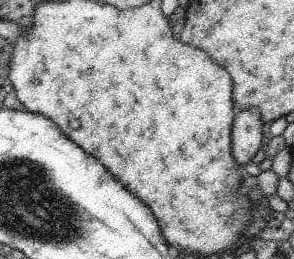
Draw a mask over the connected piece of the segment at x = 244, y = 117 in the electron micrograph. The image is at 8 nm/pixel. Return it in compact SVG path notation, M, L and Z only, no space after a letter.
M250 107L235 111L231 124L230 153L239 167L243 167L262 147L264 129L264 121L259 110Z

